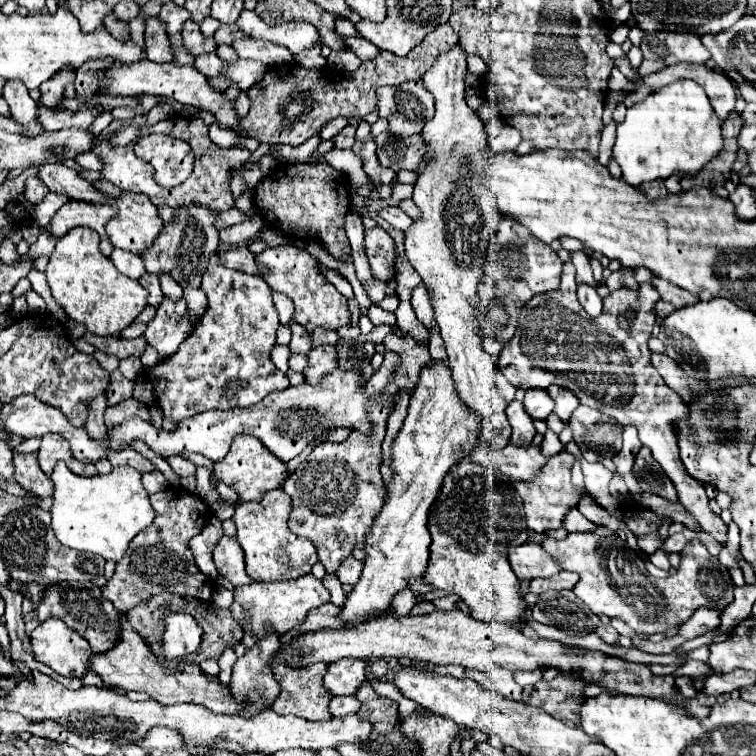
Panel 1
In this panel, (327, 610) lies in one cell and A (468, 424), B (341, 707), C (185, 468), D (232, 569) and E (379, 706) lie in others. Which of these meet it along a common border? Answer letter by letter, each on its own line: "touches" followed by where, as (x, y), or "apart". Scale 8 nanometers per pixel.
A: touches (340, 618)
B: apart
C: apart
D: apart
E: apart

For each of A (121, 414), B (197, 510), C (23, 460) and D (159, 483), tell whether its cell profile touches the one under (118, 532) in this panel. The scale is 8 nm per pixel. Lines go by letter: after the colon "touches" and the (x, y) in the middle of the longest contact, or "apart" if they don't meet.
A: apart
B: touches (143, 529)
C: touches (52, 485)
D: touches (143, 484)

